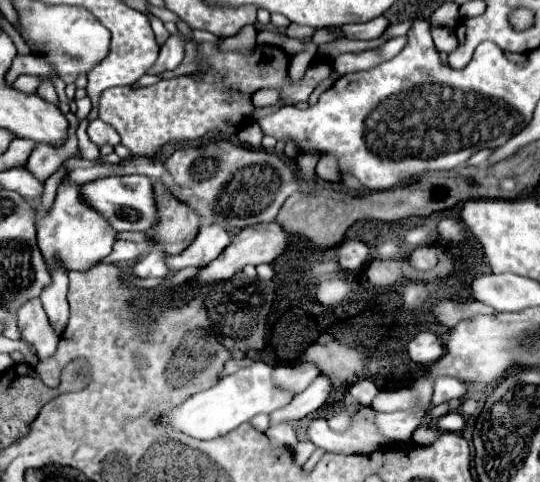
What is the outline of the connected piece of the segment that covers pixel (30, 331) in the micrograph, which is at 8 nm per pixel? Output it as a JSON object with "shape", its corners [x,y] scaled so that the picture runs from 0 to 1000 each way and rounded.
{"shape":[[[74,618],[54,622],[44,633],[44,641],[37,641],[30,649],[30,658],[33,658],[33,678],[37,678],[41,703],[56,720],[63,720],[63,728],[70,732],[74,745],[93,741],[104,728],[107,699],[104,699],[100,683],[93,683],[93,674],[89,674],[89,660]]]}

